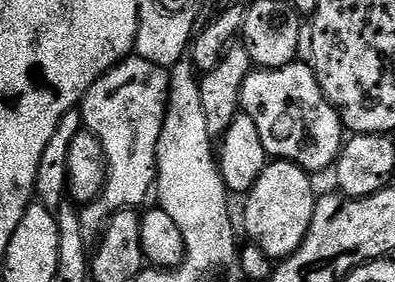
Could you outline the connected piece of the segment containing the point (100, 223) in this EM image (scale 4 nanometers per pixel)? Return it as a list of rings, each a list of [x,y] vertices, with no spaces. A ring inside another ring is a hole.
[[[133,54],[127,60],[121,60],[119,64],[114,65],[105,76],[98,78],[98,82],[90,86],[90,90],[78,105],[78,112],[84,115],[83,127],[96,136],[104,151],[107,165],[107,180],[100,196],[79,209],[82,234],[88,242],[99,237],[104,231],[104,225],[115,212],[120,212],[123,208],[139,209],[139,204],[147,198],[148,192],[150,196],[153,191],[156,182],[158,138],[162,134],[164,114],[168,111],[169,75],[169,69],[159,68],[154,62],[146,62],[142,57]]]

